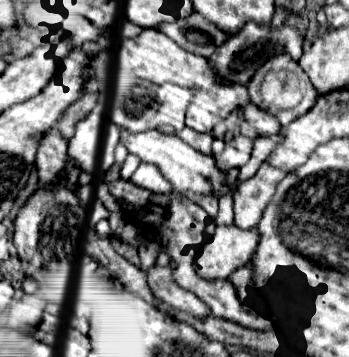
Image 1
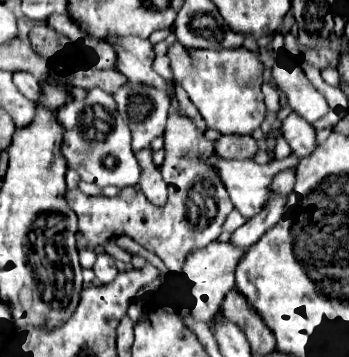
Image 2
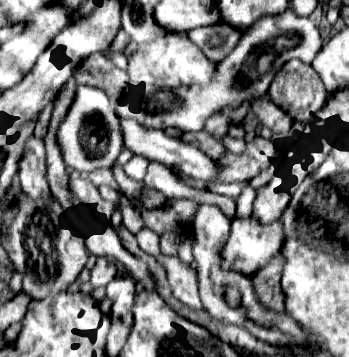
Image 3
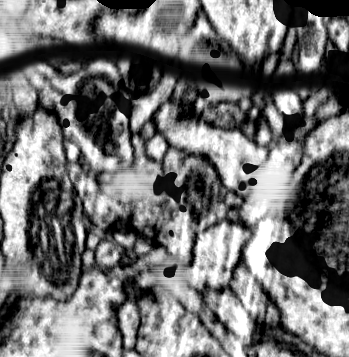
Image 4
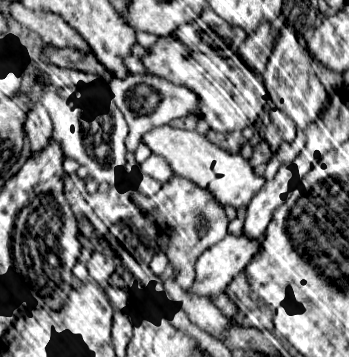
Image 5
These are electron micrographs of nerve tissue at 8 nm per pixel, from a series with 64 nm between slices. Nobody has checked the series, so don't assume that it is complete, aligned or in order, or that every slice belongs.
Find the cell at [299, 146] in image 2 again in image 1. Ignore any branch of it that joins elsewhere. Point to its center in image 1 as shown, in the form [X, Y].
[265, 123]

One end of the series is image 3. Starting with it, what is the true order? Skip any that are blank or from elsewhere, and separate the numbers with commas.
3, 1, 5, 4, 2

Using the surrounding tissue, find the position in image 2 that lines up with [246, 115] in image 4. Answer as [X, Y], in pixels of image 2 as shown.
[252, 143]

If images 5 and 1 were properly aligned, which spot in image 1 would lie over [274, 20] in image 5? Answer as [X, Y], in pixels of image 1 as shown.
[263, 29]

